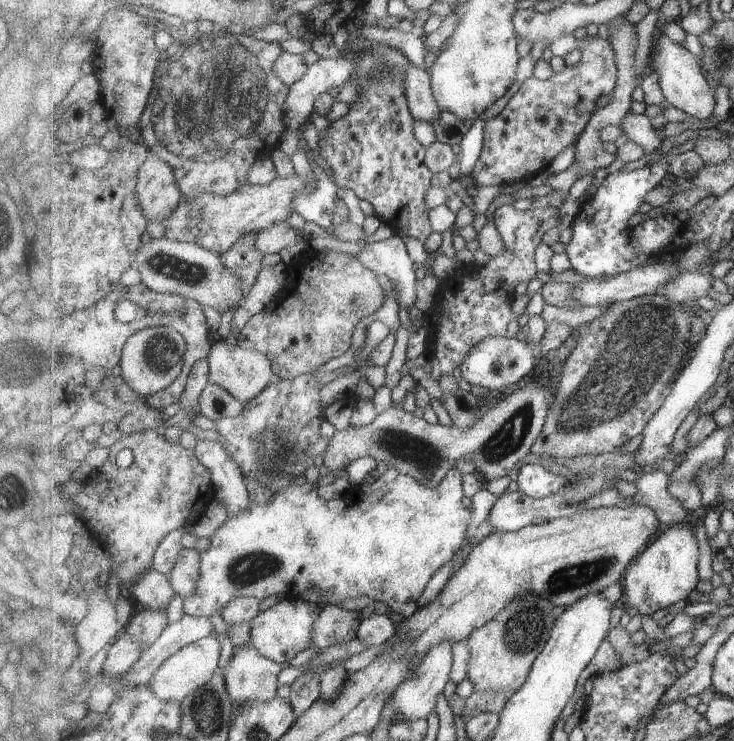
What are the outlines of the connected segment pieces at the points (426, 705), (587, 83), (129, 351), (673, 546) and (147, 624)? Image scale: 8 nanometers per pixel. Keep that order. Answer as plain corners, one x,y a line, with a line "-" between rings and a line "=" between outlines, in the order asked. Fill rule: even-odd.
443,641
426,654
425,658
418,664
414,675
400,684
392,698
384,706
381,715
383,722
392,725
403,721
418,721
426,719
433,710
436,710
439,698
451,680
454,661
452,646
449,641
=
586,36
579,39
579,48
583,55
579,64
565,66
552,77
545,80
531,77
521,83
519,90
509,99
504,109
486,122
484,147
472,172
472,178
478,187
511,186
514,183
527,182
539,172
543,172
567,146
574,146
588,127
593,115
600,109
599,98
614,92
618,81
616,52
609,38
=
149,327
137,331
125,343
120,360
121,376
144,397
150,397
173,384
182,373
187,343
184,336
171,327
=
689,523
678,524
669,528
664,528
659,534
659,538
649,545
649,548
642,552
636,561
633,561
624,576
624,600
622,604
626,607
637,607
642,615
655,614
661,608
673,606
681,600
688,602
689,594
697,588
699,582
699,544
=
151,609
141,611
136,616
129,618
124,630
134,641
140,643
143,649
148,649
163,634
168,627
165,609

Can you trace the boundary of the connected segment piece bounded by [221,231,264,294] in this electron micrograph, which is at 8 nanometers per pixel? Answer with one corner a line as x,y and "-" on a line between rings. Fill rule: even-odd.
258,232
244,234
227,252
221,255
223,264
243,279
246,294
256,283
259,273
264,269
264,254
257,248

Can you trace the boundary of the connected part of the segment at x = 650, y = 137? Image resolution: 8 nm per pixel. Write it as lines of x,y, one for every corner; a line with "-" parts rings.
628,112
620,127
630,140
640,144
647,154
655,152
663,142
663,139
659,138
659,134
657,134
658,130
653,128
651,120
644,113
633,114
633,112

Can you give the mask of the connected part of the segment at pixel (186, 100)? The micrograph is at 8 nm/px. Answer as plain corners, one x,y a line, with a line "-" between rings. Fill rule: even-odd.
223,31
220,38
211,41
211,48
217,53
215,60
209,64
211,68
169,68
169,59
162,58
146,109
139,122
142,140
151,153
173,167
185,198
200,197
205,193
229,196
240,186
246,185
252,166
259,158
278,147
279,140
287,129
283,106
288,99
290,86
277,76
274,69
275,61
284,53
279,43
257,40
249,34

